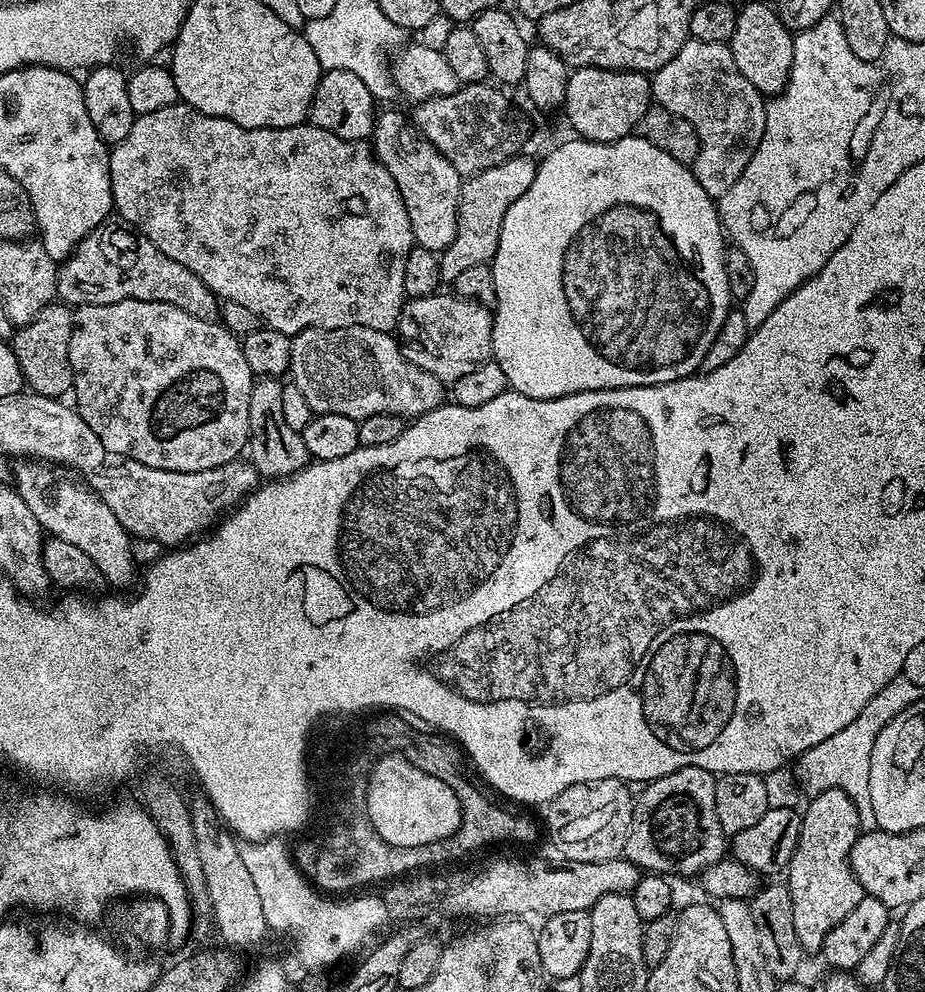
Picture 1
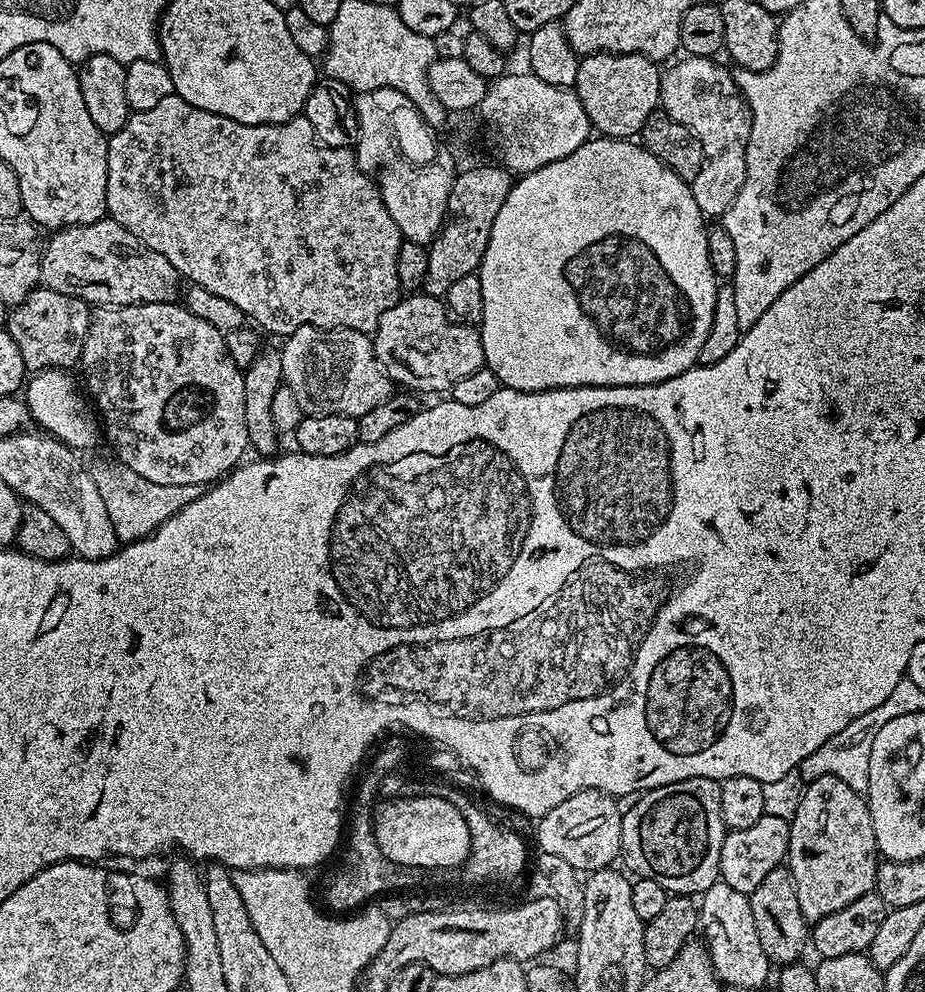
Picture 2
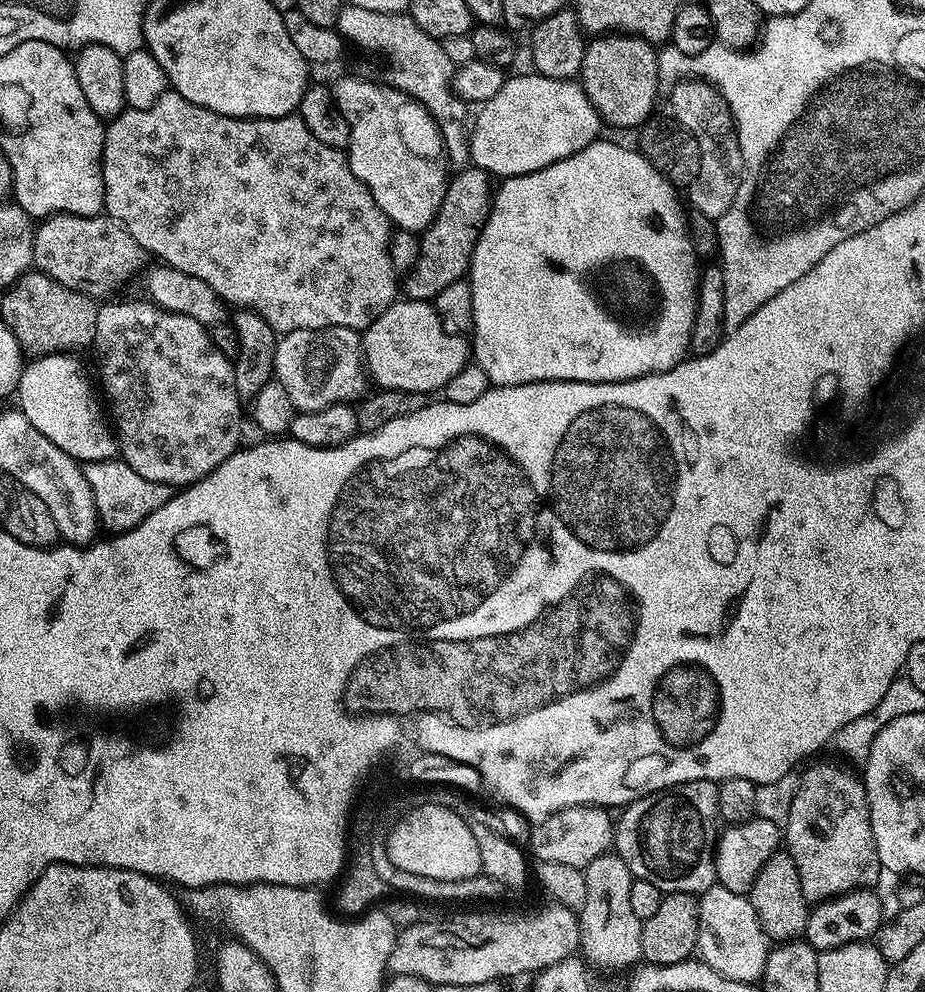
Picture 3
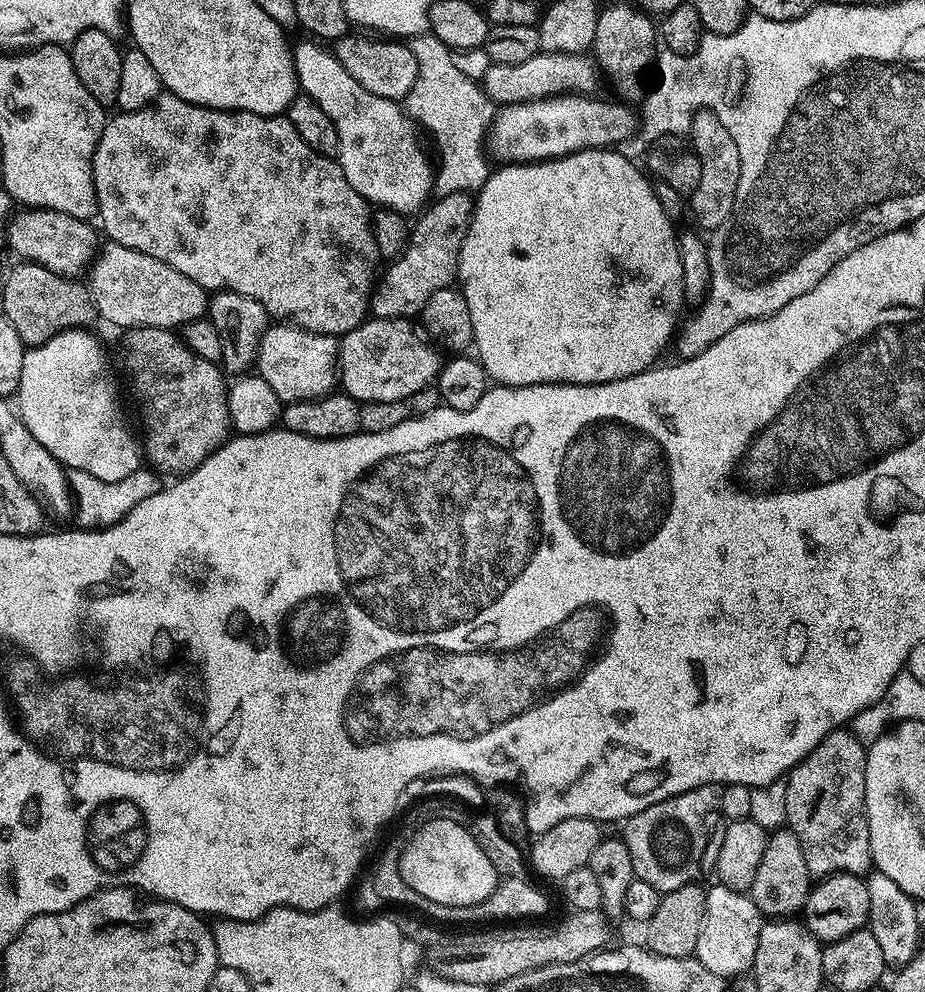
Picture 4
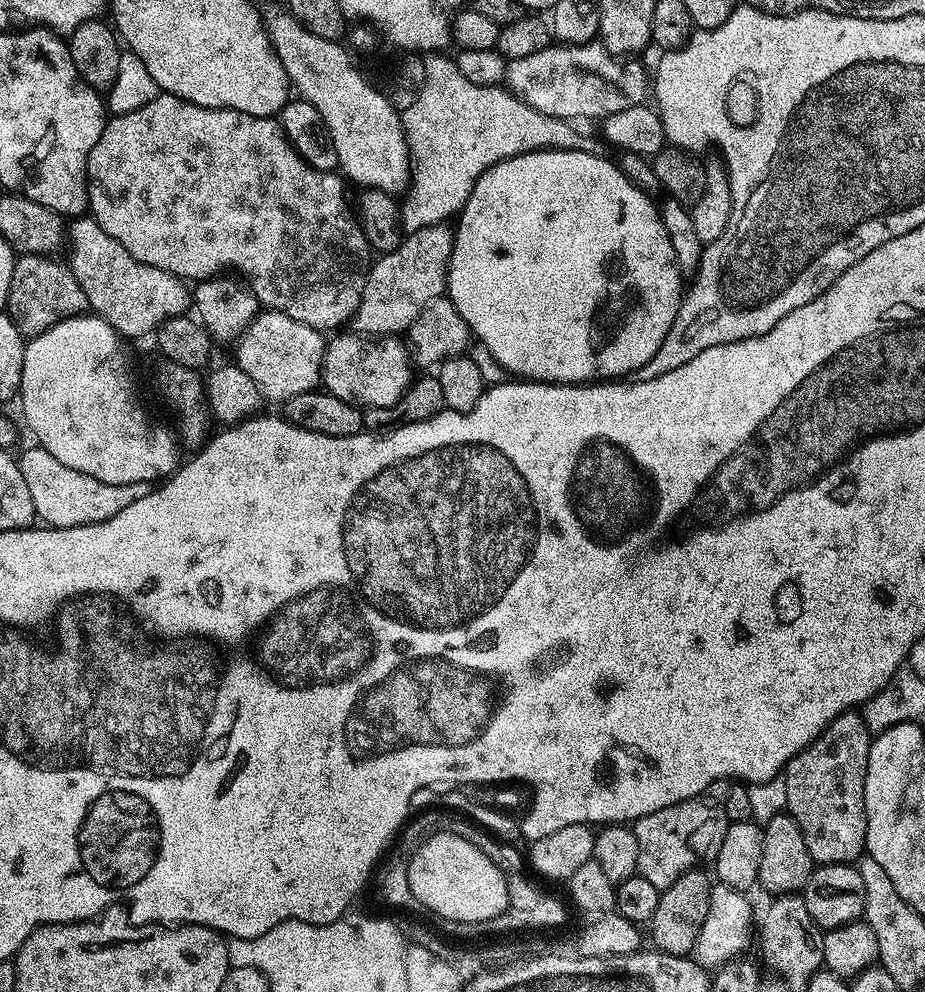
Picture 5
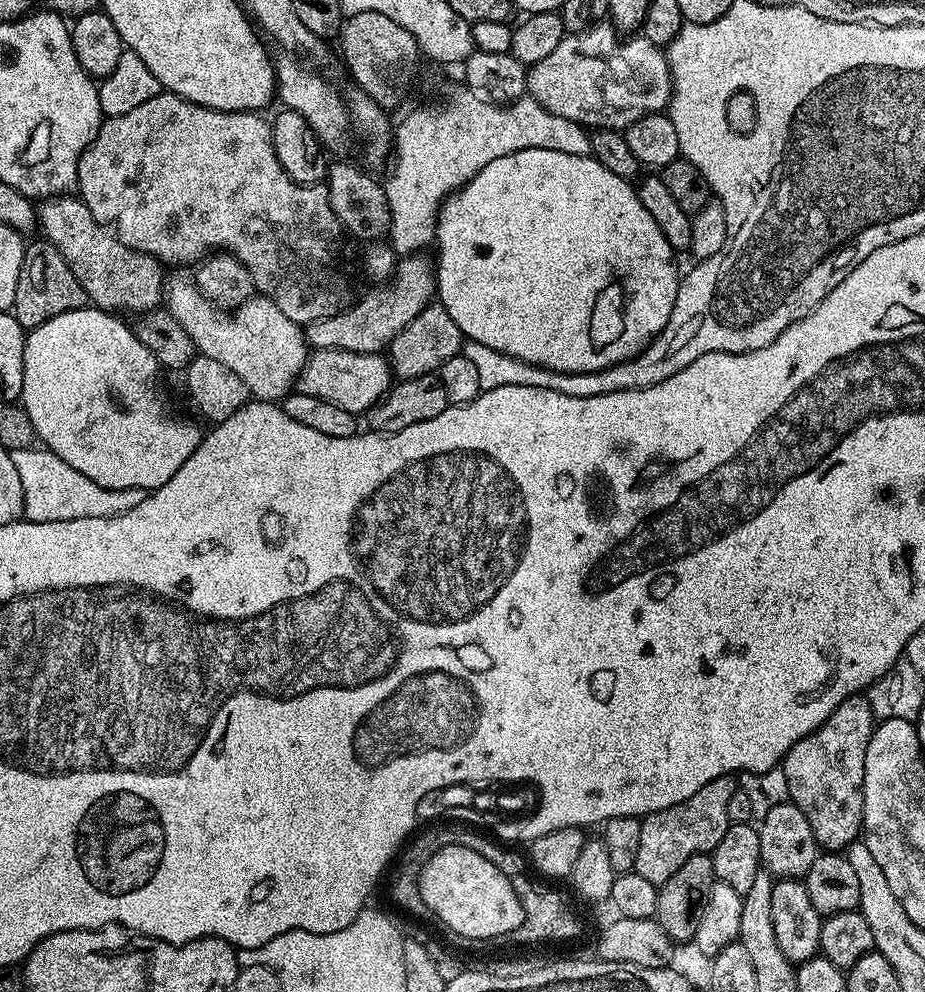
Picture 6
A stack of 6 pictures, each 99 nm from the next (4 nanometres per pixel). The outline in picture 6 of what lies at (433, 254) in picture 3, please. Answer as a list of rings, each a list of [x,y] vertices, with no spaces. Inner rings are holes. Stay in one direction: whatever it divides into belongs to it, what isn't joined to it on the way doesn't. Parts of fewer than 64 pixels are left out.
[[[424,252],[402,256],[397,259],[386,286],[376,286],[373,292],[366,293],[357,304],[355,301],[336,316],[307,325],[306,339],[313,349],[337,348],[380,354],[402,329],[410,326],[410,322],[414,322],[414,318],[433,303],[435,296],[436,266],[433,257]]]

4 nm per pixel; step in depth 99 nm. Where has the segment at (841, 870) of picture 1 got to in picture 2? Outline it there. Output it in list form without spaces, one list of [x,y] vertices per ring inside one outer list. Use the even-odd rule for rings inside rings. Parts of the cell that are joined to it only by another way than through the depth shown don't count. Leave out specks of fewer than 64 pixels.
[[[823,776],[817,780],[807,781],[801,794],[801,801],[798,802],[797,813],[790,821],[788,829],[790,842],[786,867],[794,878],[798,906],[802,906],[805,920],[815,922],[826,918],[826,914],[834,914],[834,910],[842,910],[842,906],[850,906],[850,902],[862,898],[862,894],[875,892],[878,853],[868,801],[861,793],[846,786],[842,778]]]

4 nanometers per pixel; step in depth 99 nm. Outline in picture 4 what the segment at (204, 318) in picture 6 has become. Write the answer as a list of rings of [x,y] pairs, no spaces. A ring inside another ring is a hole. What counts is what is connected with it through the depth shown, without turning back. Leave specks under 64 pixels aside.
[[[276,322],[264,332],[255,371],[263,380],[270,382],[274,394],[278,394],[284,404],[293,404],[299,400],[316,400],[329,395],[338,384],[339,363],[340,345],[337,337]]]

